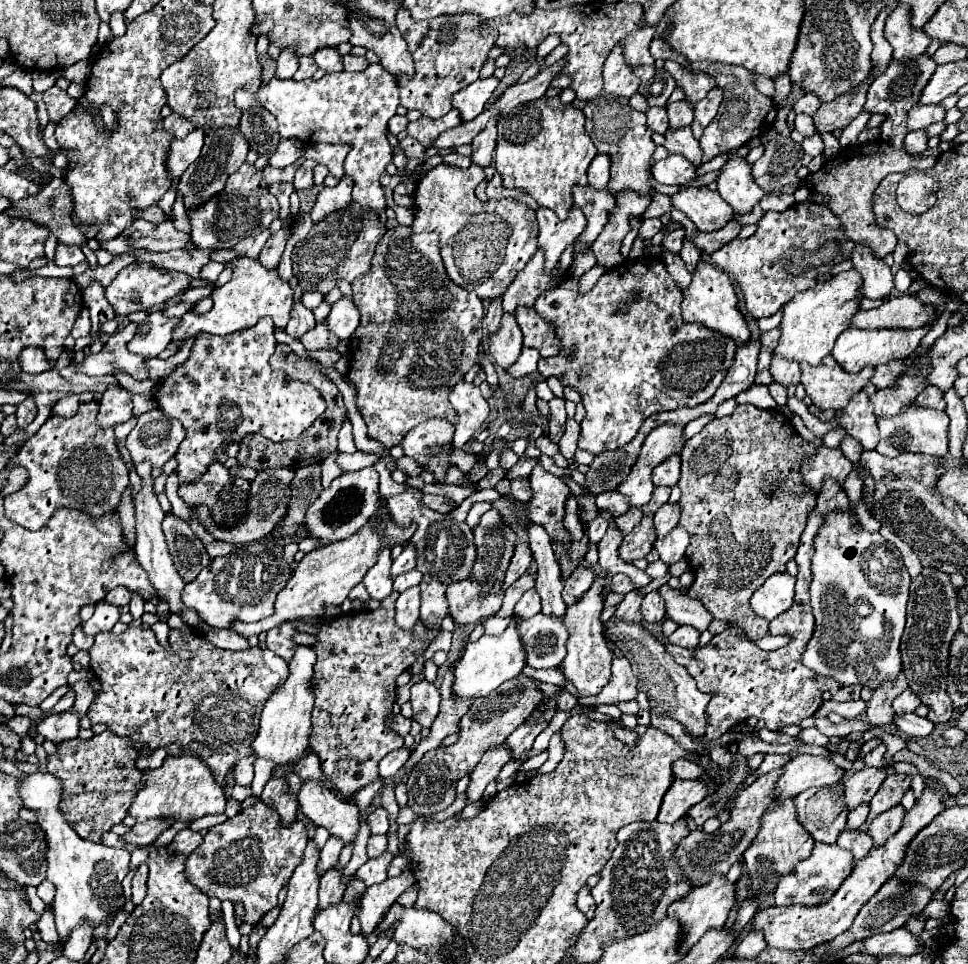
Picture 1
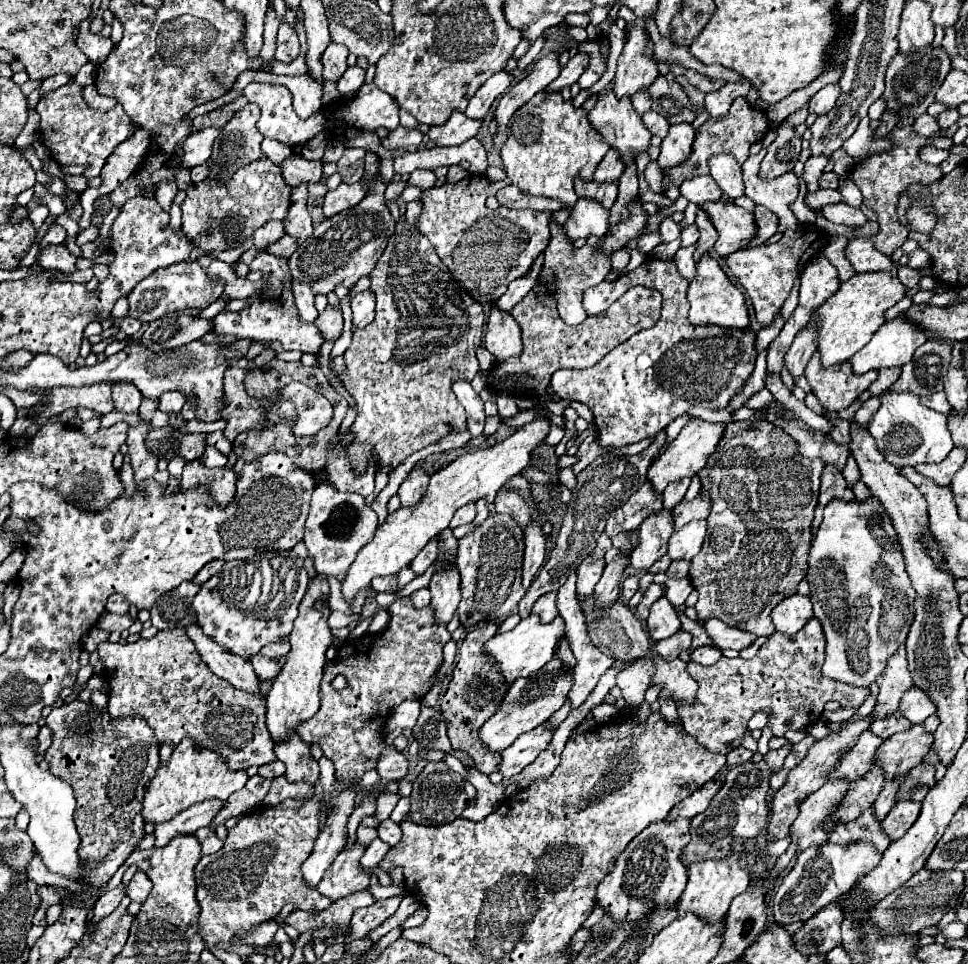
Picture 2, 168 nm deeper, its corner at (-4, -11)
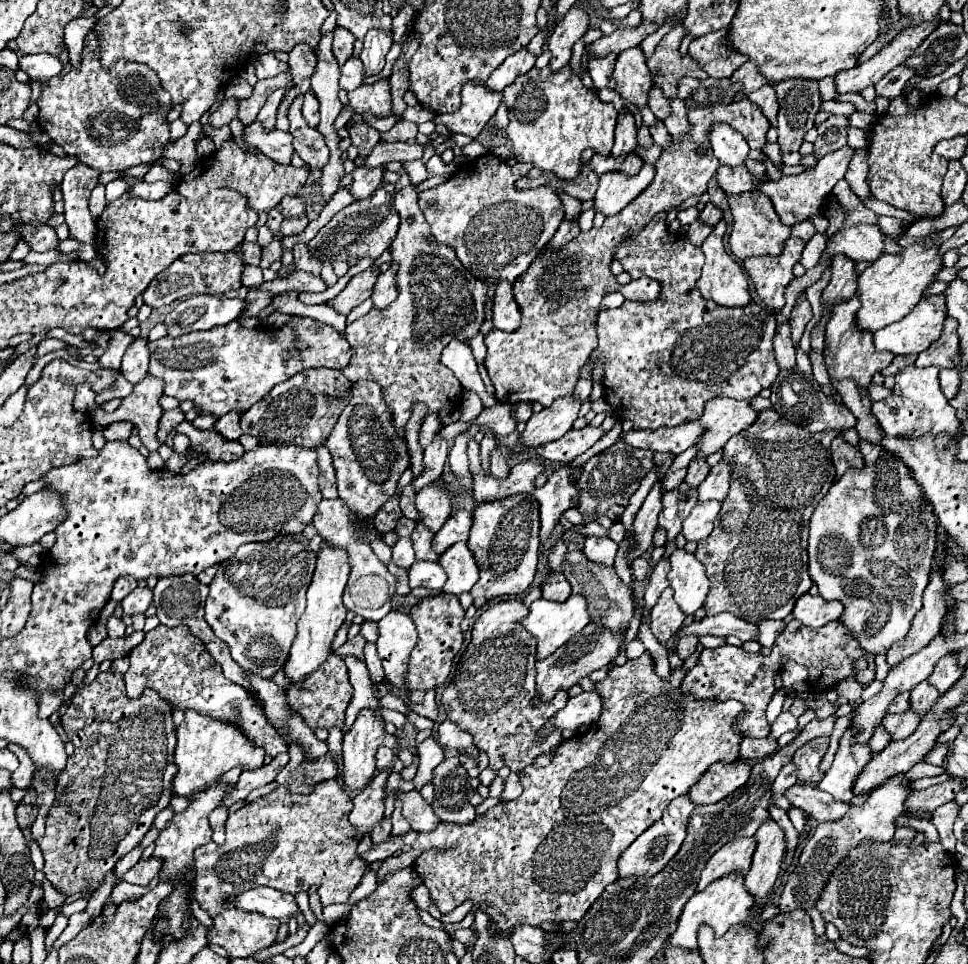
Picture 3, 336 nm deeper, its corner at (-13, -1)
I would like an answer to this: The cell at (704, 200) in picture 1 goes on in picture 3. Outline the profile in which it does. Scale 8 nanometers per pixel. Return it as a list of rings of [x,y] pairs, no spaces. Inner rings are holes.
[[[761,191],[729,195],[729,207],[733,213],[733,231],[729,237],[729,245],[737,259],[743,261],[757,255],[771,255],[771,257],[781,255],[783,245],[791,235],[791,229],[779,221],[777,211],[767,195],[763,195]]]

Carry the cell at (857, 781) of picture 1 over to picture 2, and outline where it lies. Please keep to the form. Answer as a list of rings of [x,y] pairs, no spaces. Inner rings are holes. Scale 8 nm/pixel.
[[[914,725],[912,729],[886,739],[876,751],[874,765],[880,763],[884,779],[894,781],[926,757],[932,741],[932,735],[926,733],[922,725]]]

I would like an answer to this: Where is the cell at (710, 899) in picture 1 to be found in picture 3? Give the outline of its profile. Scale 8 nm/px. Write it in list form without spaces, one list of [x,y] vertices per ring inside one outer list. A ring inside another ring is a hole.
[[[737,837],[737,839],[729,841],[727,845],[723,845],[707,861],[697,887],[703,889],[711,881],[715,881],[715,879],[719,879],[731,871],[737,871],[737,869],[743,869],[743,873],[747,873],[751,869],[751,857],[753,857],[755,847],[757,847],[755,837]]]

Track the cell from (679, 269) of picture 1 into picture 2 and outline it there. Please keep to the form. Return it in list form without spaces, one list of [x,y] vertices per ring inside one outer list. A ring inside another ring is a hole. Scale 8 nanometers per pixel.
[[[686,247],[686,249],[678,249],[678,253],[674,255],[674,263],[678,267],[678,273],[688,281],[692,281],[696,275],[696,263],[692,259],[692,253],[694,253],[694,247]]]

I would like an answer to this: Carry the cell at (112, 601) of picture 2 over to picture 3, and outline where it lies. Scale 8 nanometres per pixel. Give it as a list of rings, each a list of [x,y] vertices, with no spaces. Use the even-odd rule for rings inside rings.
[[[123,575],[123,577],[119,577],[119,579],[115,581],[113,591],[111,591],[111,599],[113,599],[113,601],[121,601],[121,599],[123,599],[125,595],[129,595],[135,587],[137,587],[137,581],[131,579],[129,575]]]

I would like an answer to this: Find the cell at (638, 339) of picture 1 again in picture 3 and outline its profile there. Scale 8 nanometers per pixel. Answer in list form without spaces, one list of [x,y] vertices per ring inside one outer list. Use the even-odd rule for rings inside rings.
[[[657,213],[637,237],[621,241],[615,251],[615,259],[631,279],[649,277],[661,283],[661,297],[657,297],[657,301],[625,301],[619,309],[599,311],[599,347],[591,355],[591,361],[595,361],[595,357],[605,357],[603,385],[605,401],[613,409],[611,413],[617,421],[633,421],[635,429],[675,427],[685,421],[695,421],[701,417],[711,397],[727,395],[733,399],[751,399],[771,387],[779,373],[771,343],[775,335],[775,315],[757,303],[729,309],[703,299],[697,289],[697,273],[701,273],[705,259],[703,251],[693,245],[687,235],[669,233],[665,217],[667,213]],[[703,325],[717,325],[717,329],[697,329]]]

